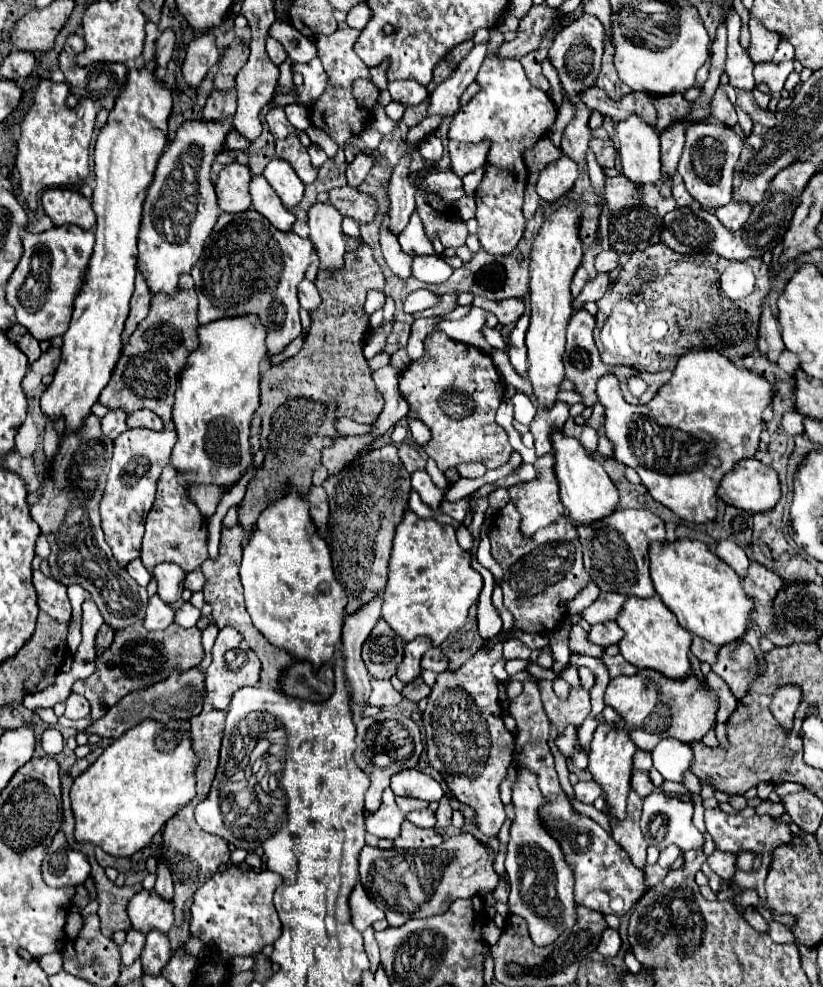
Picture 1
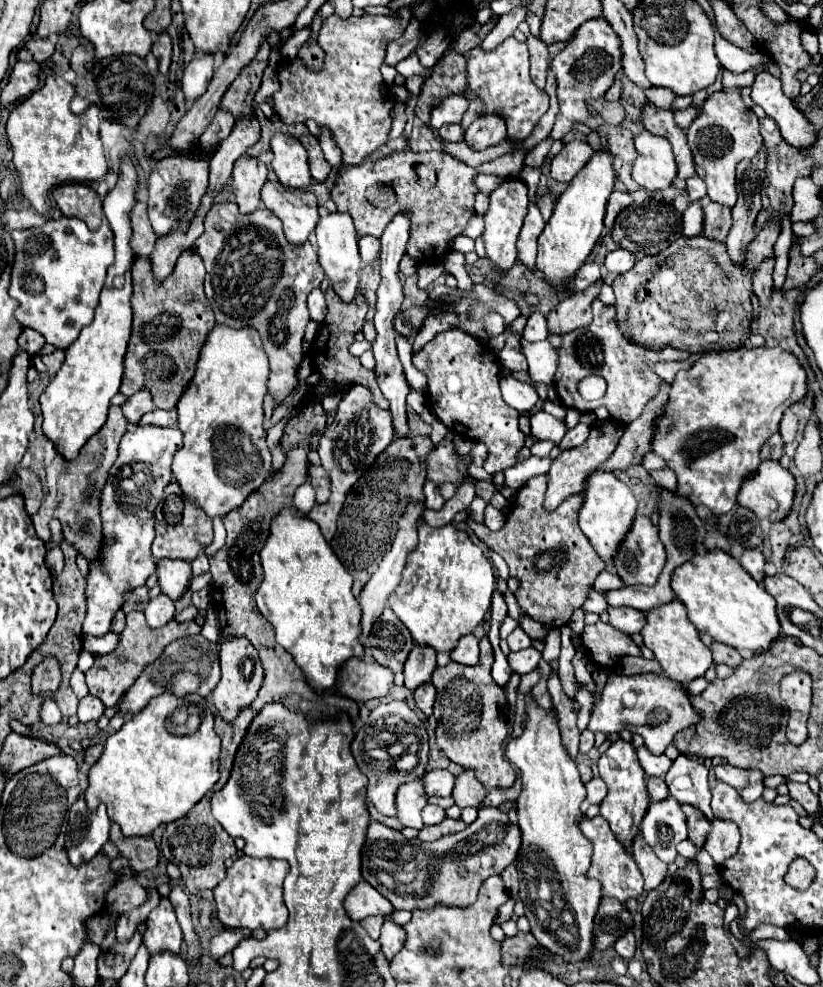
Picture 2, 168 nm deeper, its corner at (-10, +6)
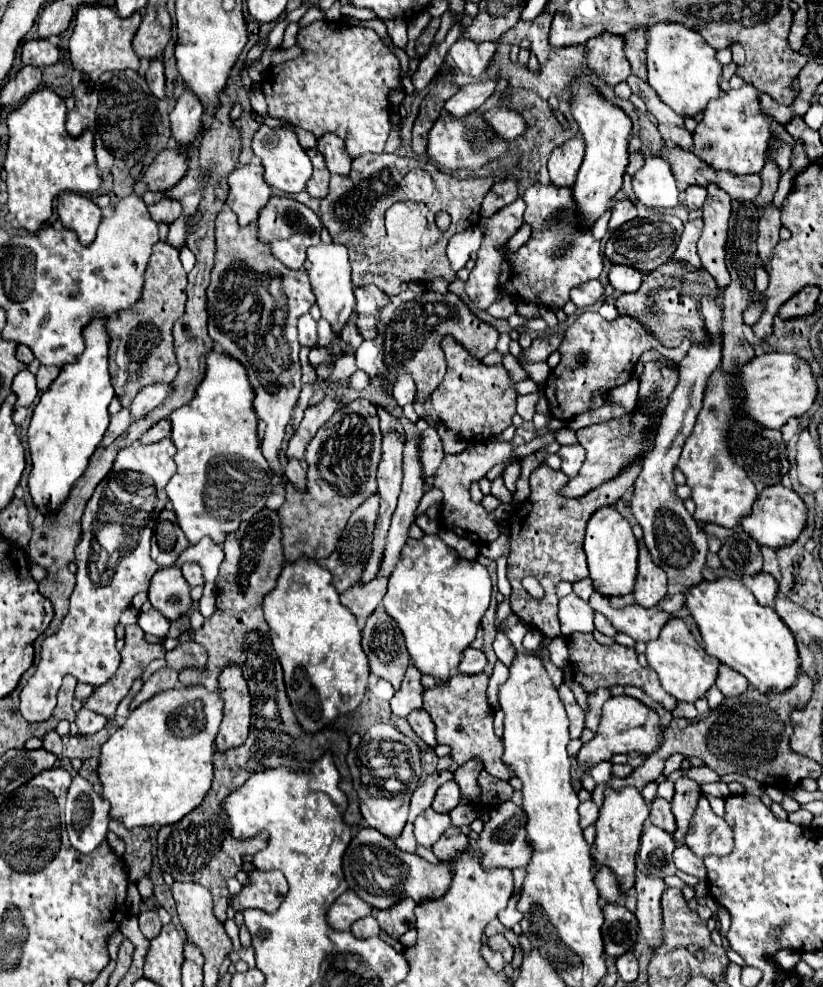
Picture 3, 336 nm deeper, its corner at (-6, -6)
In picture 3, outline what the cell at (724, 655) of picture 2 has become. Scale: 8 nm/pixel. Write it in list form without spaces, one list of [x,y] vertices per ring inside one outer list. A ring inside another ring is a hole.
[[[720,664],[716,686],[720,688],[720,692],[726,698],[732,698],[732,696],[742,694],[744,688],[748,688],[748,680],[744,680],[744,676],[740,676],[738,672],[734,672],[732,668],[726,668],[724,664]]]

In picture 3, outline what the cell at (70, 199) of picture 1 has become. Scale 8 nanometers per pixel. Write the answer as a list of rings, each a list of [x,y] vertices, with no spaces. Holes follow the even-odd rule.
[[[66,192],[64,196],[58,198],[56,210],[58,210],[60,222],[64,224],[64,228],[74,230],[78,234],[80,244],[88,246],[94,242],[96,228],[102,220],[102,214],[92,198]]]

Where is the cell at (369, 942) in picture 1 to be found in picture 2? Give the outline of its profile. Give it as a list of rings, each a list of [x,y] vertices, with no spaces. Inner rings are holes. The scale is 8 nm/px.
[[[368,916],[368,918],[364,918],[360,924],[366,928],[366,932],[368,932],[374,940],[378,940],[378,938],[380,938],[382,922],[384,922],[384,918],[380,918],[380,916]]]

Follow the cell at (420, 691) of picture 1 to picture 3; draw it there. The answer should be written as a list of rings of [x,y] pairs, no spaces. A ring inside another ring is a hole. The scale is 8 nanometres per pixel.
[[[424,708],[414,710],[412,714],[408,714],[408,722],[412,726],[412,730],[428,744],[428,746],[436,746],[436,738],[434,738],[434,724],[432,718],[428,716],[428,712]]]

